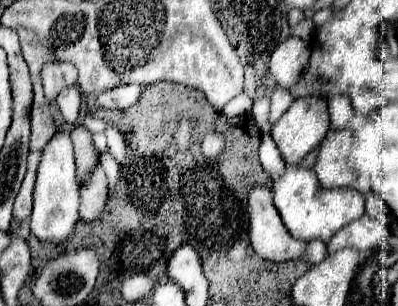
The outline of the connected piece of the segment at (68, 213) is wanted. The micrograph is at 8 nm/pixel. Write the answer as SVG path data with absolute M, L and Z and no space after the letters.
M62 131L48 141L42 153L36 187L34 187L34 211L30 217L32 235L36 235L44 243L64 245L72 237L74 227L80 221L78 207L80 207L80 181L76 179L72 141L70 141L70 132Z

